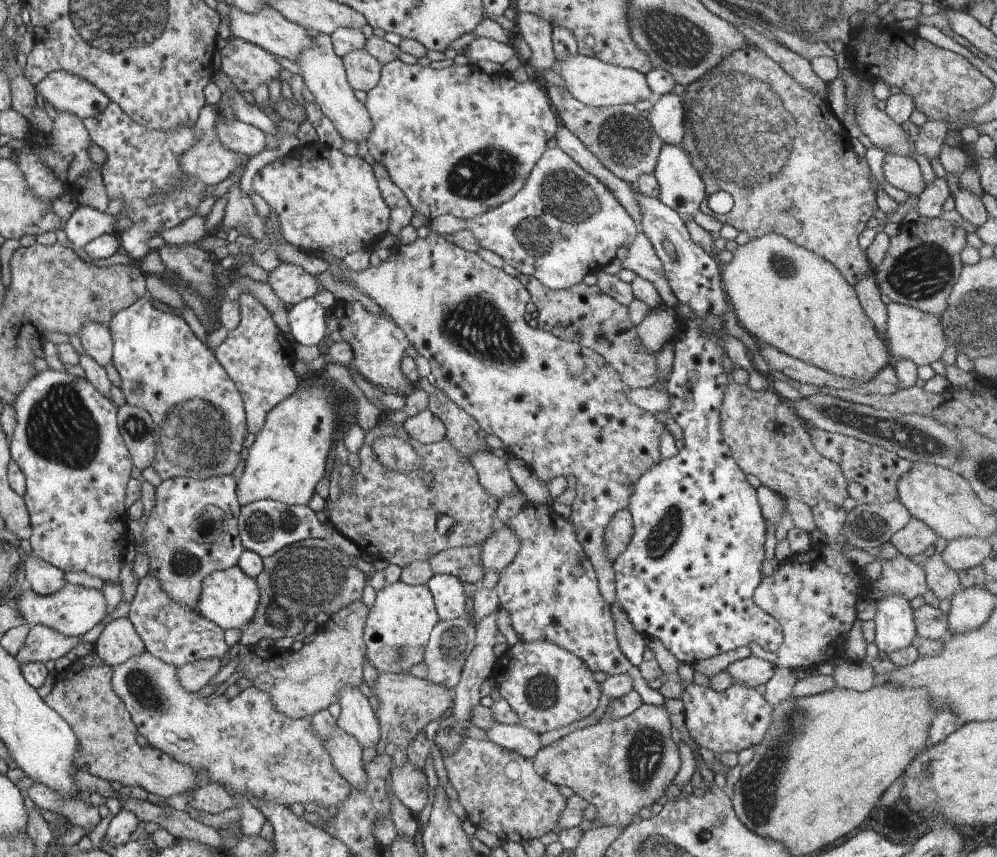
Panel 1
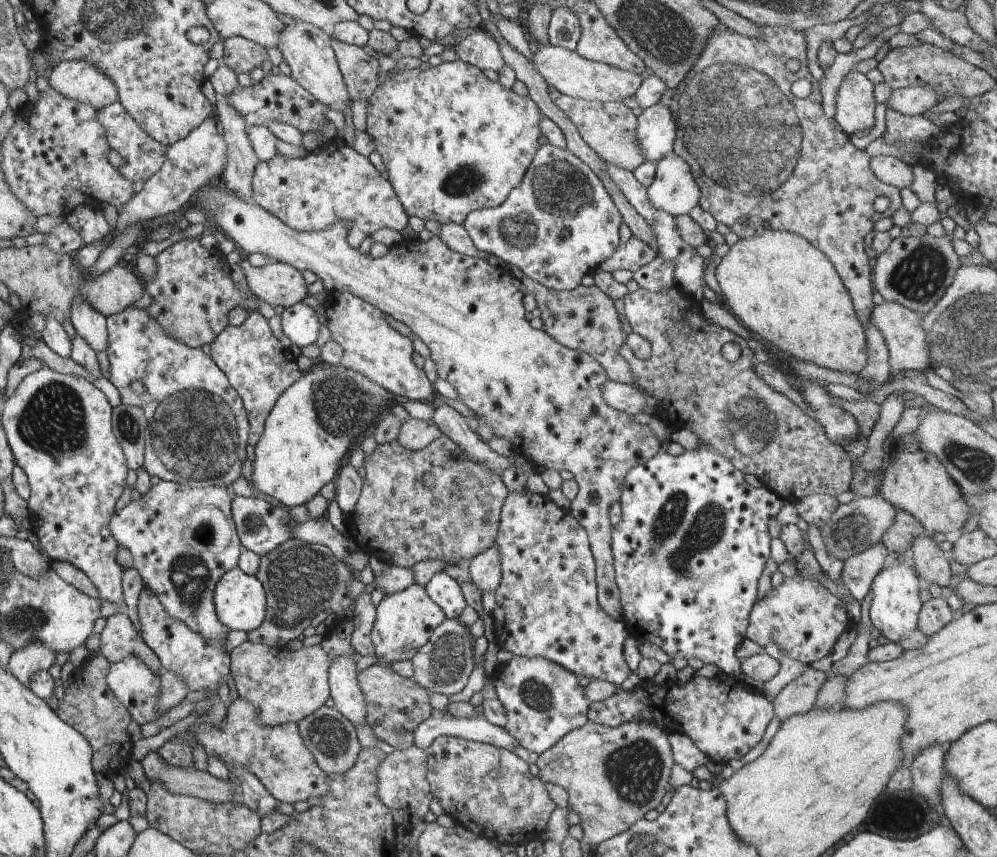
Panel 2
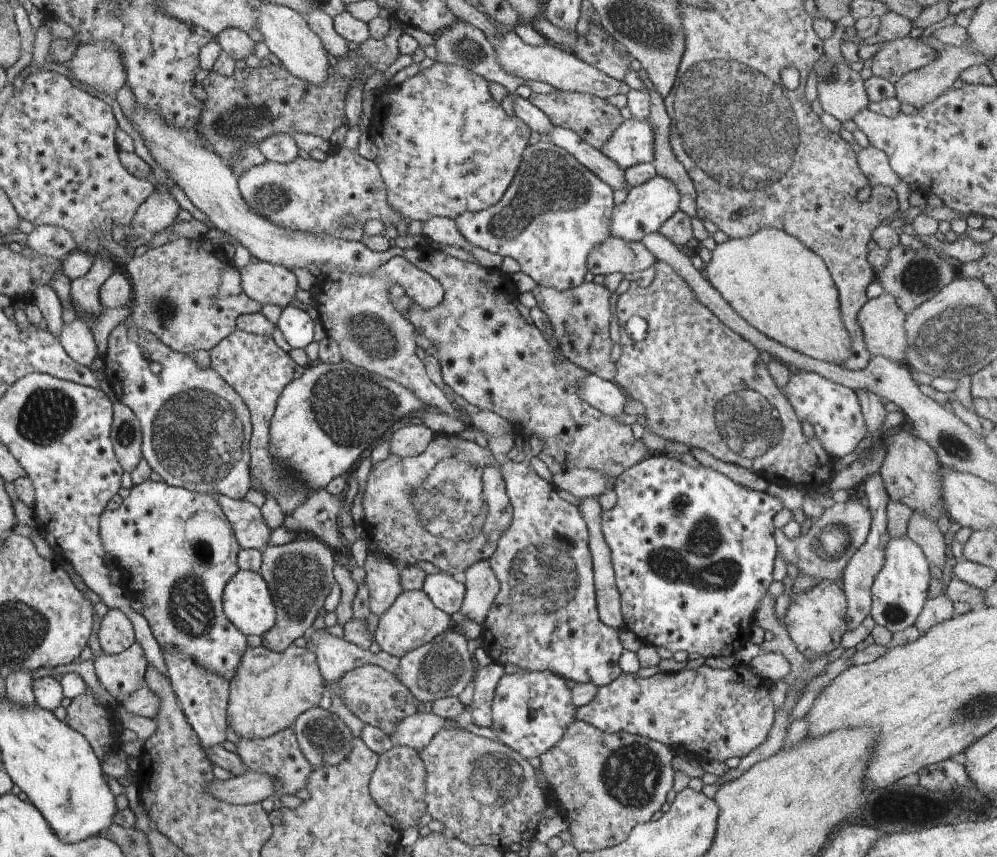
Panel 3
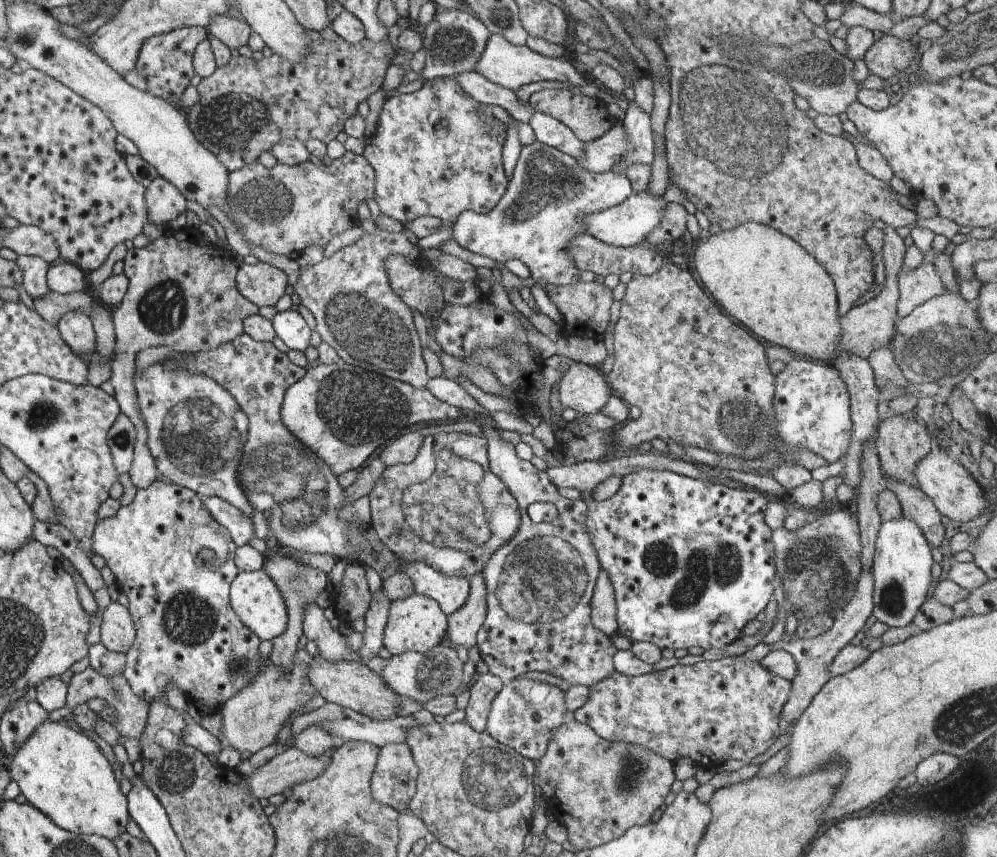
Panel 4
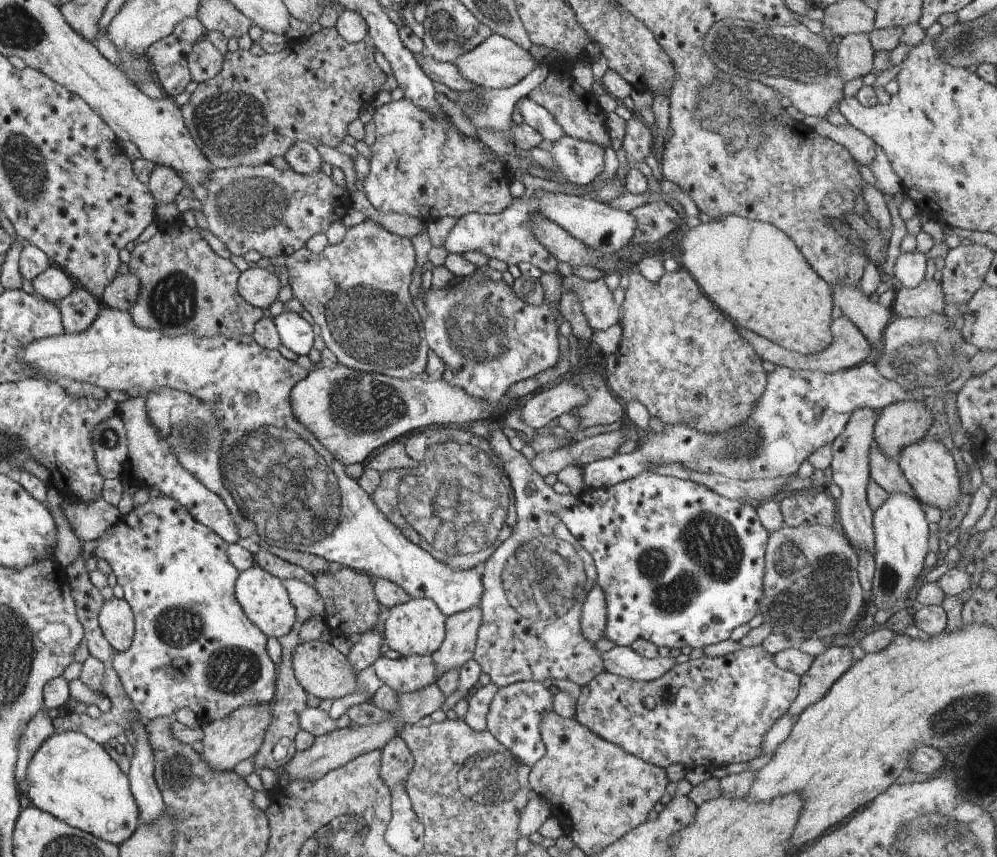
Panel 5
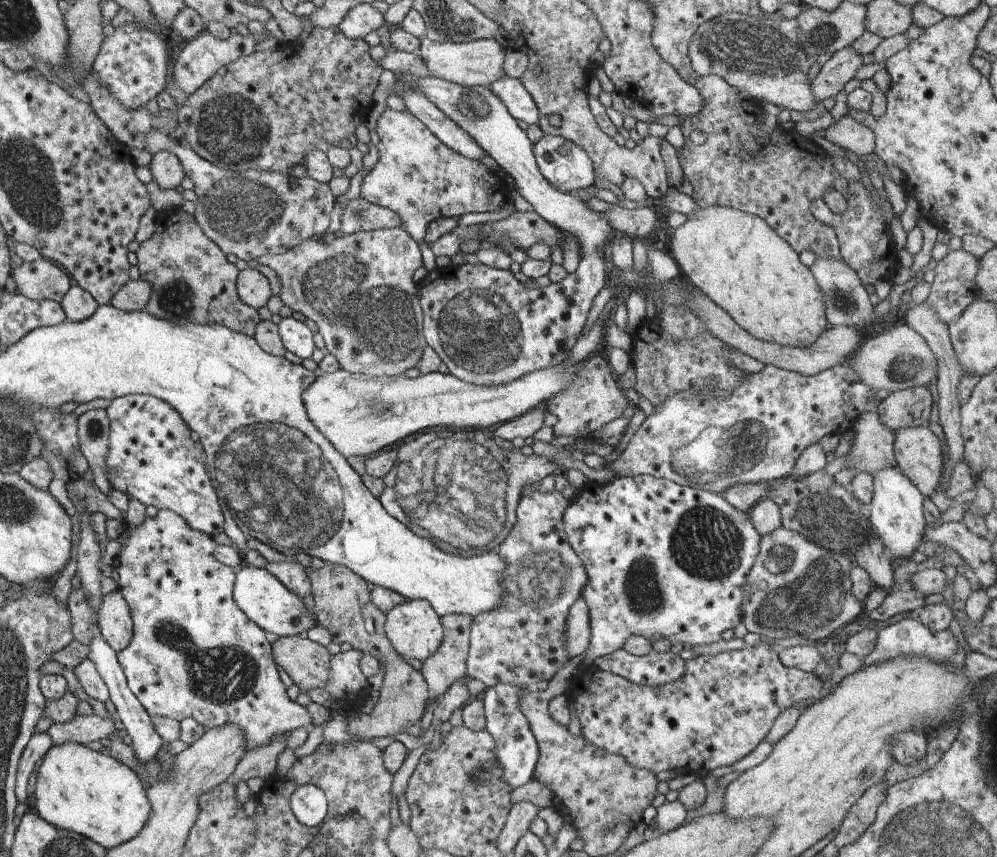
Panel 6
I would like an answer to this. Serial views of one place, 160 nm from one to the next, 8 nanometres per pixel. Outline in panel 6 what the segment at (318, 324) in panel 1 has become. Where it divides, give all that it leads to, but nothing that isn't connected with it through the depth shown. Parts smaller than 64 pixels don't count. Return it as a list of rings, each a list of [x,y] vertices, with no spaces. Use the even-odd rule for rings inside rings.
[[[291,316],[282,318],[277,326],[286,351],[290,351],[304,360],[311,359],[315,344],[312,330],[306,324]]]

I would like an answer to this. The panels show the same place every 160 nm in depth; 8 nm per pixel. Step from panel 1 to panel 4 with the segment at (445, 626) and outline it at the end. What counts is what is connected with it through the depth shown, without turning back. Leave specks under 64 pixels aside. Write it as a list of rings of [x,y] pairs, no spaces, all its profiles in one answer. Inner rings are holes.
[[[438,644],[426,654],[411,651],[402,655],[392,655],[388,664],[384,666],[381,676],[395,693],[422,703],[436,696],[453,696],[462,684],[462,670],[463,663],[458,657],[457,650]]]

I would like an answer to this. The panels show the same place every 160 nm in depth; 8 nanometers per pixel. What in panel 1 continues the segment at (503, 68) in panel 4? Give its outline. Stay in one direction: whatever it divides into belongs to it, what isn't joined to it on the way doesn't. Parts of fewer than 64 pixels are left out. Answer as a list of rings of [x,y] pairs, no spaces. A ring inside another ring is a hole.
[[[580,54],[569,56],[563,61],[556,60],[553,68],[562,76],[564,82],[566,82],[565,88],[572,93],[572,96],[589,107],[634,105],[640,100],[653,99],[647,75],[634,69],[625,69],[605,63],[596,57],[587,57]]]

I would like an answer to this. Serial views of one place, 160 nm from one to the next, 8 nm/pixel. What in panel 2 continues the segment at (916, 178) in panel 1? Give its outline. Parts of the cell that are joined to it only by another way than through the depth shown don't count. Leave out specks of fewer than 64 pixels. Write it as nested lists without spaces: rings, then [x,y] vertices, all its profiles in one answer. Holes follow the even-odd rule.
[[[878,155],[871,158],[871,169],[878,180],[899,189],[909,187],[914,180],[910,165],[894,156]]]

